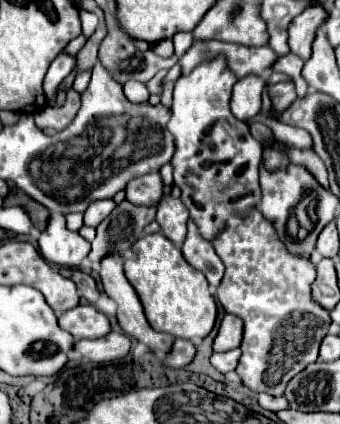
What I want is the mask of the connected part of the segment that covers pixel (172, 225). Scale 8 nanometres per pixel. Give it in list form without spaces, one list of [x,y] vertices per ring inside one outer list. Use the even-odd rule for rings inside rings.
[[[165,195],[159,205],[157,205],[157,219],[155,219],[161,227],[161,233],[173,241],[177,247],[183,243],[183,237],[187,235],[187,207],[179,201],[173,199],[171,195]]]

